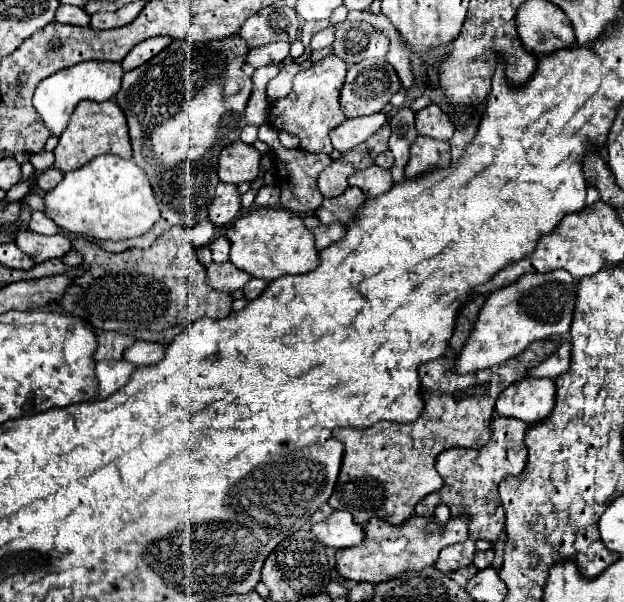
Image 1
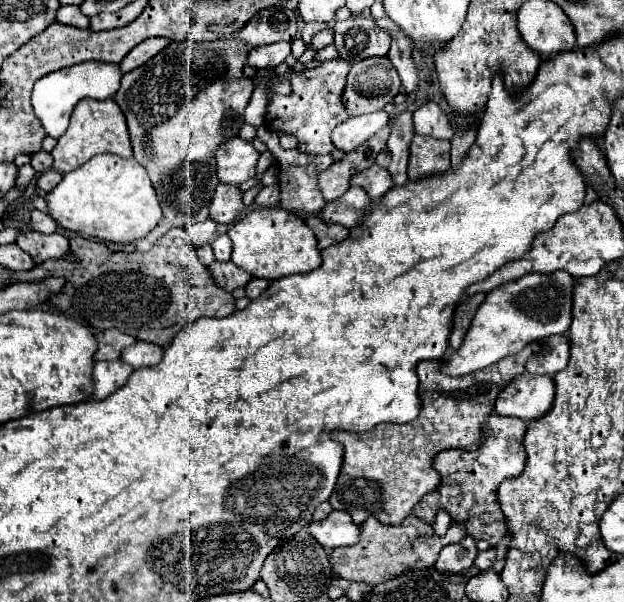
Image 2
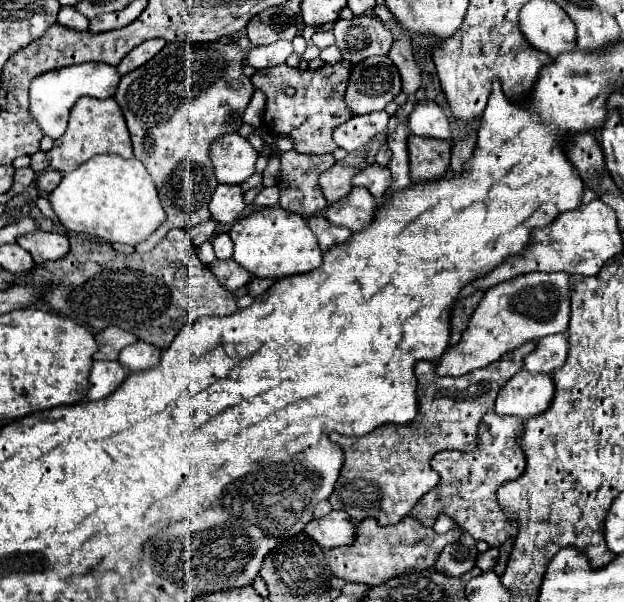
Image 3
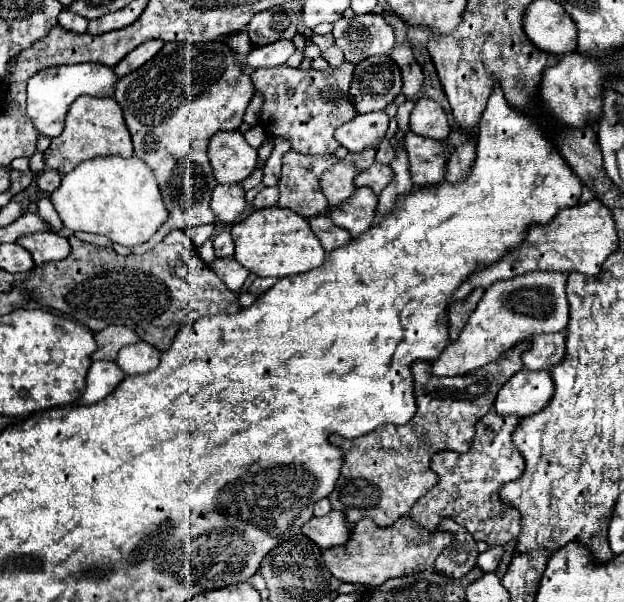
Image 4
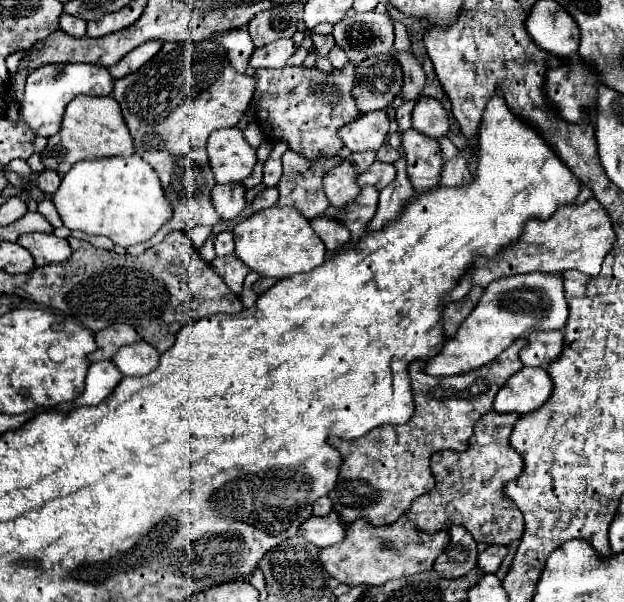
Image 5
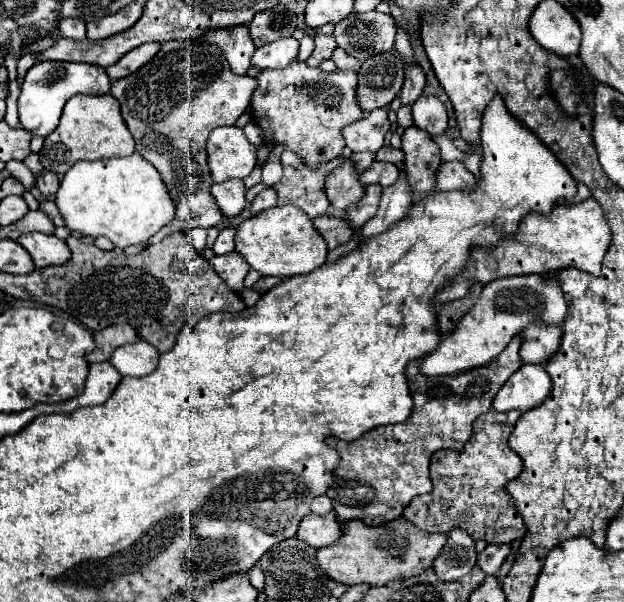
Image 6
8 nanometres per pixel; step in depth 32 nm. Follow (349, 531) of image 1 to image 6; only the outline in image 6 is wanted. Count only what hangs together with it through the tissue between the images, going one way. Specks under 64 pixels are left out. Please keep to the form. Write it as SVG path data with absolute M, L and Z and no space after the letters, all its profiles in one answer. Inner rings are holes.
M330 510L326 516L318 516L318 514L304 516L298 528L298 538L306 540L306 544L314 548L324 548L338 542L342 538L342 526L336 518L336 512Z

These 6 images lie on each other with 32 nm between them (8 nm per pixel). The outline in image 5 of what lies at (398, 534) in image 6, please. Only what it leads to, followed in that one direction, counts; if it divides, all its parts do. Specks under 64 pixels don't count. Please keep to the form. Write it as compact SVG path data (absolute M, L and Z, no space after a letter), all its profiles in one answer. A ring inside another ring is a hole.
M400 516L390 526L372 526L368 520L356 520L346 530L346 540L332 548L320 550L320 560L324 568L340 580L342 584L350 586L382 586L386 580L412 576L424 570L432 570L436 556L448 546L450 534L448 532L424 532L408 520Z

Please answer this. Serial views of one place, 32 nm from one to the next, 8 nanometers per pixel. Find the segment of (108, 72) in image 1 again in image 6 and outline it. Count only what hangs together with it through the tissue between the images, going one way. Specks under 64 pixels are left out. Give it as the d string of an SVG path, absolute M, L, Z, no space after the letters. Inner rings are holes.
M46 62L46 64L36 64L28 70L24 84L22 84L22 94L18 98L18 114L20 114L20 124L28 128L34 136L48 136L50 132L56 130L62 108L64 104L76 96L76 94L92 94L92 96L102 96L110 92L110 78L102 66L94 64L74 64L74 62Z

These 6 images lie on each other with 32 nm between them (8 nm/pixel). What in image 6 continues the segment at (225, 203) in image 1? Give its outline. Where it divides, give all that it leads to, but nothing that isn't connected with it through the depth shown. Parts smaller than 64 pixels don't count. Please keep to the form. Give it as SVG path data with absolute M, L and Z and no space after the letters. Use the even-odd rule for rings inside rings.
M230 180L226 184L214 184L212 196L224 218L238 216L246 206L246 186L242 180Z

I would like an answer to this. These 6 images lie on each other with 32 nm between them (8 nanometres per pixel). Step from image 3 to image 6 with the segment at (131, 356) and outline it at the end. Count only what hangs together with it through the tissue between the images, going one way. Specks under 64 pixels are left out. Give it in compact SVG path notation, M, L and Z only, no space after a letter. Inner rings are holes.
M138 340L134 344L118 348L110 362L122 376L146 376L152 370L156 370L158 358L160 352L156 348L152 348L144 340Z

